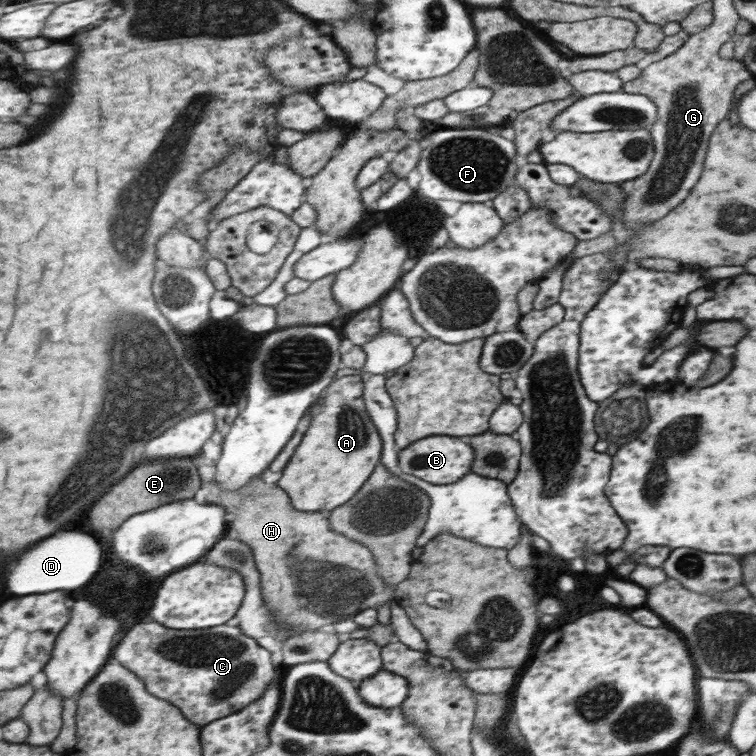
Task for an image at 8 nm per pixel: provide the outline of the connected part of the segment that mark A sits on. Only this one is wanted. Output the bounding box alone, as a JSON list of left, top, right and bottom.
[277,375,383,513]

